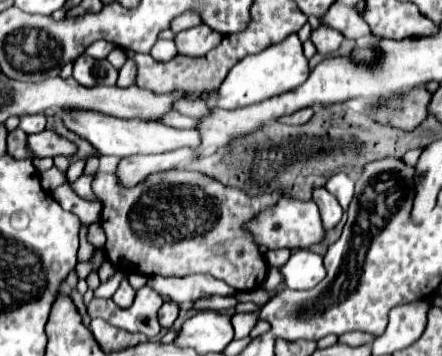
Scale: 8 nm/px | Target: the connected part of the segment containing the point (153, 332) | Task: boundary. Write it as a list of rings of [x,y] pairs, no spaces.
[[[145,285],[137,291],[137,297],[129,309],[117,307],[111,299],[93,297],[87,311],[89,311],[91,319],[101,317],[107,323],[121,327],[129,333],[143,333],[145,337],[153,339],[161,333],[161,325],[157,321],[157,311],[161,305],[163,305],[163,301],[161,301],[159,293]]]

